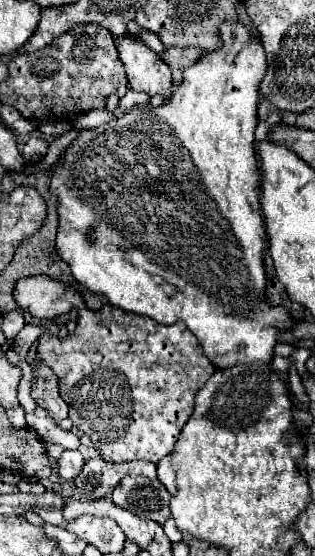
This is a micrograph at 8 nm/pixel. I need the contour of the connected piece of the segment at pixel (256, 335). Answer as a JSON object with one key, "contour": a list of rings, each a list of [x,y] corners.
{"contour":[[[242,22],[220,26],[224,46],[202,56],[194,66],[184,72],[184,82],[174,88],[172,98],[158,106],[146,110],[146,106],[134,106],[124,116],[110,120],[92,130],[80,130],[78,136],[66,146],[60,156],[60,164],[56,164],[50,190],[58,198],[58,234],[54,252],[60,260],[70,266],[72,276],[78,284],[86,286],[94,294],[102,294],[116,308],[148,316],[160,324],[184,322],[188,330],[198,338],[204,354],[210,362],[220,368],[232,368],[240,362],[272,362],[274,346],[280,342],[280,334],[290,330],[294,324],[292,314],[284,306],[272,306],[266,294],[266,270],[264,270],[264,248],[266,248],[266,232],[262,220],[262,206],[258,196],[258,180],[260,172],[254,158],[254,130],[256,130],[256,110],[258,110],[258,86],[266,72],[266,56],[260,42],[252,40],[252,34]]]}

